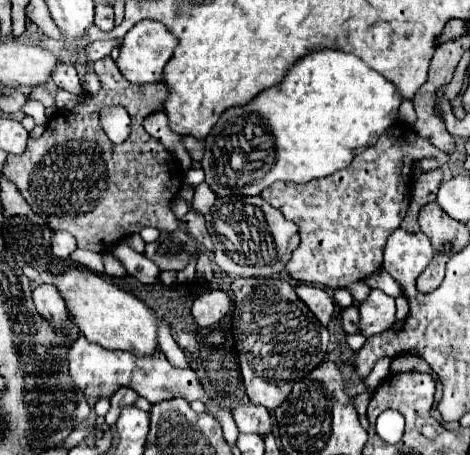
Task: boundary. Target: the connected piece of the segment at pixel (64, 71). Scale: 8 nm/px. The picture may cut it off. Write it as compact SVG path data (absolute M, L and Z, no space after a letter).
M58 59L56 67L52 71L52 79L58 87L62 87L70 93L82 93L82 85L80 85L80 79L78 79L76 67L66 59Z

